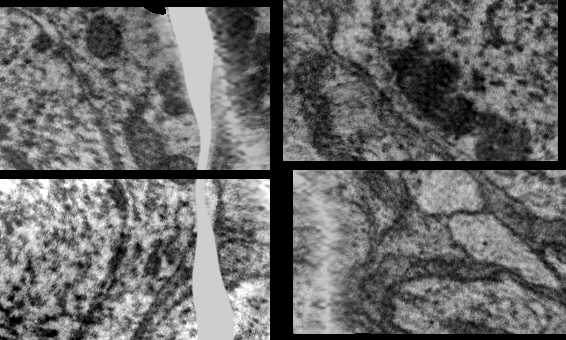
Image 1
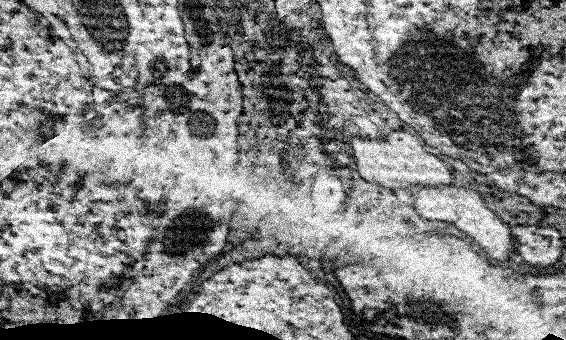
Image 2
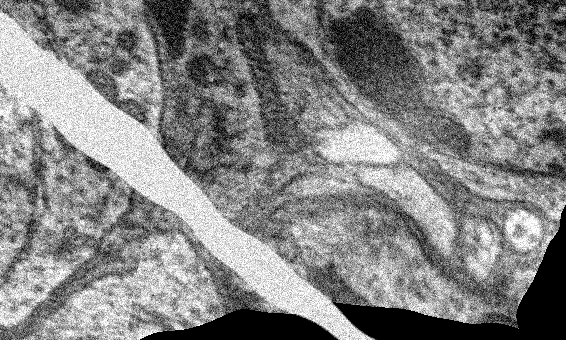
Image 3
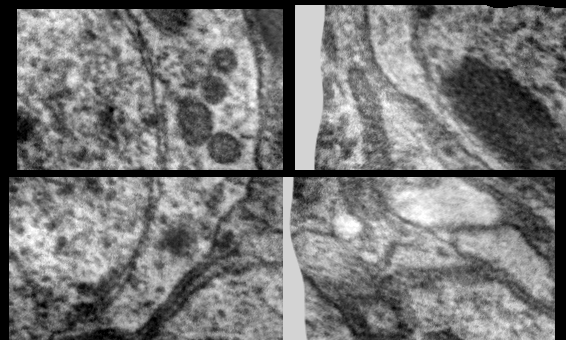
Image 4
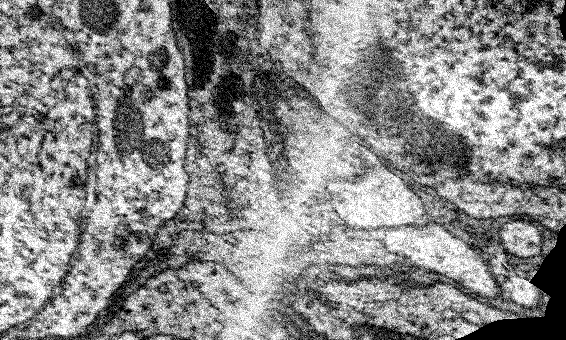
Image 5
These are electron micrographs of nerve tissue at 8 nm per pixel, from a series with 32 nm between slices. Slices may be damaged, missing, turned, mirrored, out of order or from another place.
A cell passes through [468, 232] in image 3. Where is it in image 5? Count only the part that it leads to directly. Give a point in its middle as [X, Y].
[520, 288]

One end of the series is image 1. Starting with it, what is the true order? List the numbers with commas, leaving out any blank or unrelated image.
1, 5, 3, 4, 2

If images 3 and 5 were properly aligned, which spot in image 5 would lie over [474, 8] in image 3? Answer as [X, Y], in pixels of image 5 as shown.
[472, 10]

